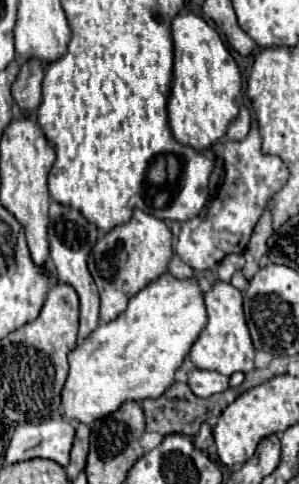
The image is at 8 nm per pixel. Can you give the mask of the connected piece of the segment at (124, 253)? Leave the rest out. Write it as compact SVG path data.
M134 209L134 215L128 223L102 233L88 259L90 273L100 291L100 319L104 323L114 321L126 309L126 303L132 295L166 273L170 255L172 231L162 219L156 219L142 209Z

